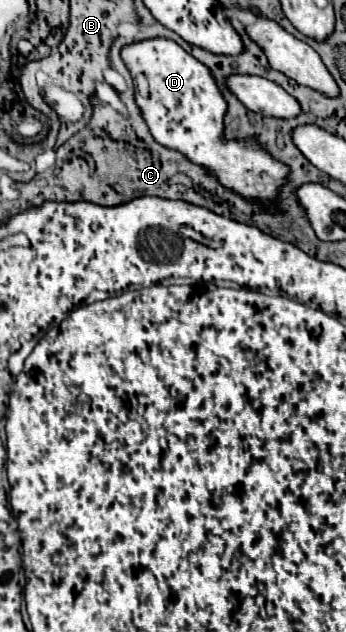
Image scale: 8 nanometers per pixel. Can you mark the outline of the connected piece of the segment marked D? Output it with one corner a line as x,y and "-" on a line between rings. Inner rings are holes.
148,38
126,44
120,56
134,80
134,98
140,114
158,144
180,150
194,164
206,166
224,186
242,196
264,200
276,196
276,190
286,182
288,168
262,150
256,140
220,140
224,132
222,118
226,114
226,100
204,64
168,38

